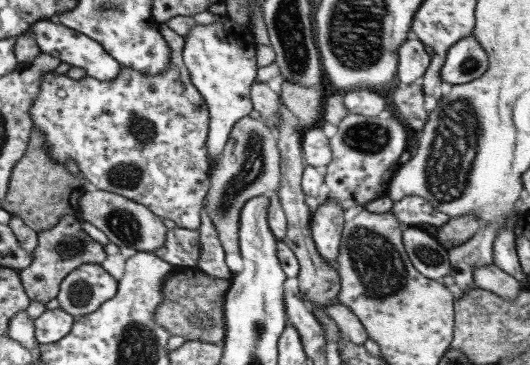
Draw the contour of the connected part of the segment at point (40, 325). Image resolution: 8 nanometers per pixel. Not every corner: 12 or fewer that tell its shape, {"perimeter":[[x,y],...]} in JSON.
{"perimeter":[[59,307],[33,319],[37,344],[68,335],[76,318]]}

